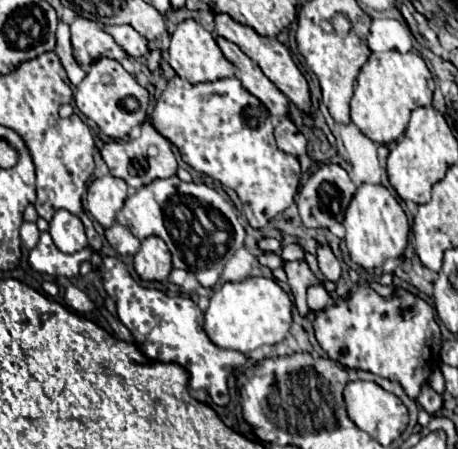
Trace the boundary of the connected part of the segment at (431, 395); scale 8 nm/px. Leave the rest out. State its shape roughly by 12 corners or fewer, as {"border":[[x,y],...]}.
{"border":[[426,383],[416,399],[430,415],[442,409],[442,397]]}

